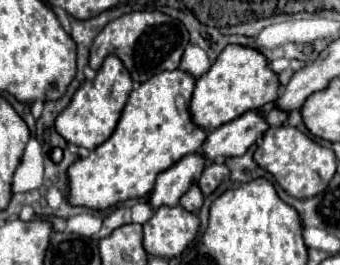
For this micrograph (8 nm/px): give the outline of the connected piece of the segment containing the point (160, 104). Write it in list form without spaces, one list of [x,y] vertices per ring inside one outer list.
[[[159,72],[129,94],[115,132],[89,156],[79,158],[67,170],[69,204],[89,210],[105,210],[129,198],[143,198],[155,186],[161,170],[179,162],[185,154],[199,152],[207,132],[197,128],[189,114],[195,78],[187,72]]]

